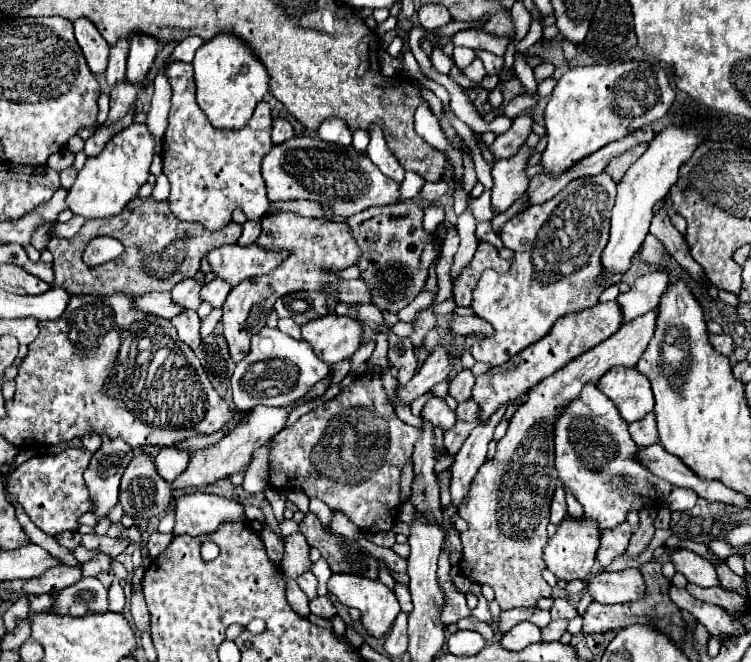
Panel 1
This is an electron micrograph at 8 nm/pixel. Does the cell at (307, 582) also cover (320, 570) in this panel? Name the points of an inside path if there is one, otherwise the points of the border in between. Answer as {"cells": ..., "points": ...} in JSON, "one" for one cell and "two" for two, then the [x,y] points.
{"cells":"two","points":[[311,570],[313,572],[313,575],[315,575],[315,577],[318,580],[318,597]]}

